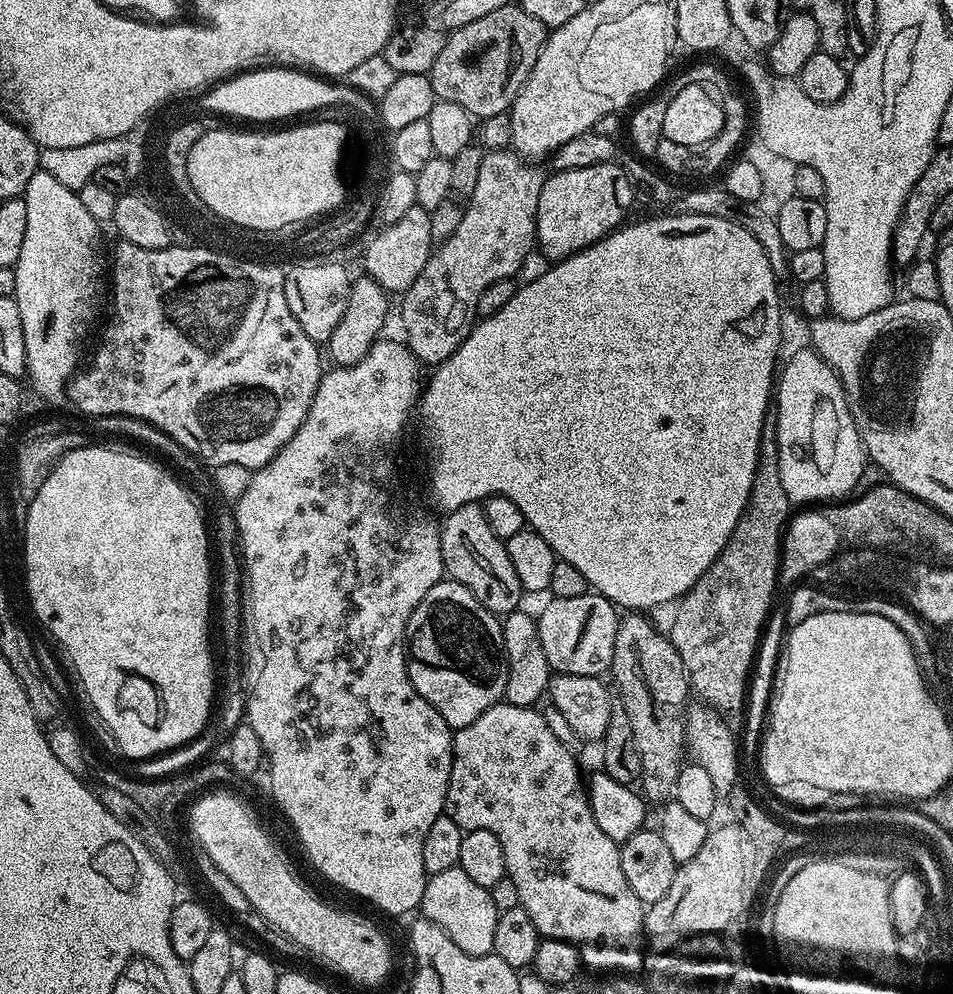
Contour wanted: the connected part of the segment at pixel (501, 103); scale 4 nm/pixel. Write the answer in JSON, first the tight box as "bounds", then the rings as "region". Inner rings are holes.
{"bounds":[430,2,546,118],"region":[[[509,2],[483,18],[470,22],[470,26],[453,27],[451,31],[447,33],[446,46],[442,46],[430,73],[437,100],[454,102],[474,118],[508,112],[512,101],[520,93],[521,86],[528,80],[530,70],[534,70],[534,62],[538,62],[538,54],[546,39],[544,24],[531,14],[526,14],[526,10],[522,10],[519,3]]]}

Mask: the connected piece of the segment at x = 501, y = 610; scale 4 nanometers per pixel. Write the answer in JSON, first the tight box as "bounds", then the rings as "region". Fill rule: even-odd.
{"bounds":[440,503,522,618],"region":[[[479,503],[467,504],[447,513],[443,519],[440,541],[445,573],[466,586],[466,590],[470,590],[470,594],[474,594],[474,598],[478,598],[478,602],[482,602],[486,610],[496,613],[497,617],[503,618],[509,612],[517,611],[522,597],[518,574],[514,574],[507,543],[490,530],[483,507]]]}

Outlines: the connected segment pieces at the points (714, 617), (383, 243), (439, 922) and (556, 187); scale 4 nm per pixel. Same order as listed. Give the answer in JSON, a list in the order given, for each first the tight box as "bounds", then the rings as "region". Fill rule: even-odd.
[{"bounds":[670,406,790,717],"region":[[[770,406],[762,422],[760,439],[760,461],[756,467],[756,477],[752,493],[748,499],[748,511],[733,530],[722,554],[694,582],[694,586],[675,605],[676,617],[672,620],[670,639],[682,658],[682,666],[688,671],[691,691],[701,696],[703,703],[721,717],[739,717],[745,711],[746,693],[749,689],[750,673],[757,655],[766,621],[773,611],[772,595],[778,589],[780,561],[782,559],[782,537],[790,520],[788,492],[782,490],[782,480],[778,474],[778,414]]]},{"bounds":[363,207,434,294],"region":[[[422,207],[406,210],[403,218],[398,222],[384,224],[381,232],[368,244],[364,252],[363,271],[372,277],[378,286],[382,286],[389,294],[403,294],[422,274],[422,266],[430,259],[434,251],[434,241],[430,234],[430,213]]]},{"bounds":[419,866,500,956],"region":[[[459,866],[450,870],[442,870],[442,874],[428,876],[424,882],[424,893],[420,899],[419,915],[425,920],[434,922],[458,946],[458,950],[466,950],[471,956],[490,956],[494,946],[494,926],[498,926],[500,913],[494,906],[491,891],[478,882],[471,880]]]},{"bounds":[536,162,634,261],"region":[[[616,162],[582,166],[565,172],[553,171],[545,179],[542,194],[538,194],[538,214],[536,215],[536,244],[549,256],[549,261],[565,260],[575,252],[598,243],[603,236],[609,236],[625,223],[624,215],[634,201],[634,180],[627,176]]]}]

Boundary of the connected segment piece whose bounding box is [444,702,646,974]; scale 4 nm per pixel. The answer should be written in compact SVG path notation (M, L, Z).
M507 702L496 704L486 714L474 718L470 726L455 729L452 737L452 769L450 770L450 786L444 803L446 815L454 818L458 826L465 832L470 830L490 830L498 842L502 842L502 850L506 858L506 875L518 886L518 898L520 907L530 914L534 926L538 926L541 937L549 940L565 940L570 942L580 952L580 963L585 969L593 968L596 972L608 972L604 974L636 974L636 971L644 964L644 952L646 953L646 941L644 939L644 913L646 906L630 890L626 882L626 874L622 874L620 865L620 844L615 840L606 838L602 834L602 826L594 822L592 807L588 805L588 790L585 777L580 777L580 768L572 757L572 752L552 733L548 720L542 713L536 712L535 707L523 708Z

